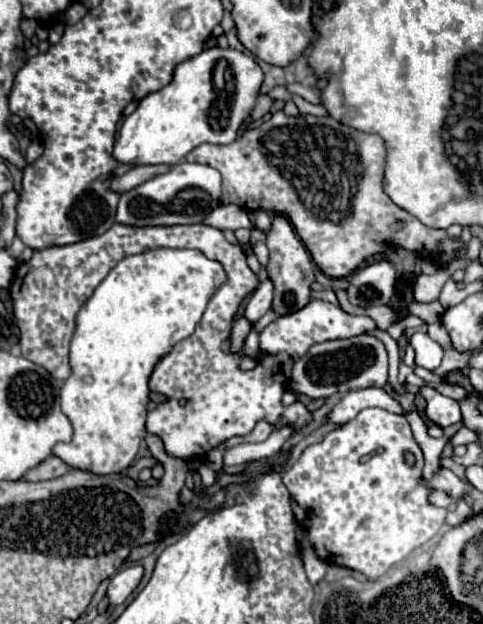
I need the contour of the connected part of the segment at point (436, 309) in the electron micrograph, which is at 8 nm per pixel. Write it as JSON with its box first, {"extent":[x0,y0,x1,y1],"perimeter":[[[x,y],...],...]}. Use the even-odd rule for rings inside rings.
{"extent":[408,301,444,323],"perimeter":[[[434,301],[434,303],[412,303],[412,305],[408,307],[408,311],[410,311],[412,315],[420,317],[420,319],[426,321],[426,323],[432,323],[432,321],[438,321],[438,319],[442,317],[444,307],[442,307],[438,301]]]}

